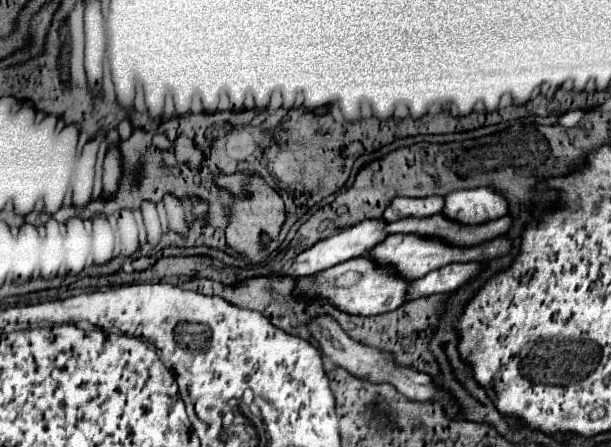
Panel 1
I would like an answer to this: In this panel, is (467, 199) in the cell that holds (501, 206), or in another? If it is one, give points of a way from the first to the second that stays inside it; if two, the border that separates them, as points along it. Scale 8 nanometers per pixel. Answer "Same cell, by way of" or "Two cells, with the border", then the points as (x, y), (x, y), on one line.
Same cell, by way of (485, 199)

